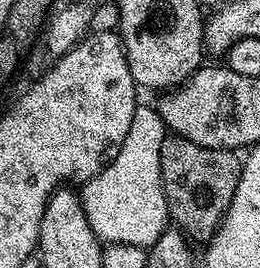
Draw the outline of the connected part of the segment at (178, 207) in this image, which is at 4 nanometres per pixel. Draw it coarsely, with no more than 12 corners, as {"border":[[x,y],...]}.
{"border":[[166,136],[169,221],[208,243],[241,178],[242,158]]}

